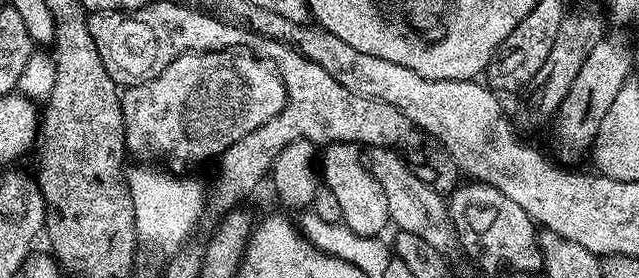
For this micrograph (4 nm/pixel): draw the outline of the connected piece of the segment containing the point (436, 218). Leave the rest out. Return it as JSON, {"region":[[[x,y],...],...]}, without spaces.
{"region":[[[369,148],[367,152],[369,169],[375,174],[379,186],[383,186],[392,227],[407,234],[419,234],[419,238],[424,238],[430,246],[435,246],[435,250],[452,253],[452,248],[458,247],[457,231],[453,229],[442,193],[431,190],[431,186],[427,186],[427,182],[417,176],[411,164],[409,168],[401,154],[392,148]]]}

